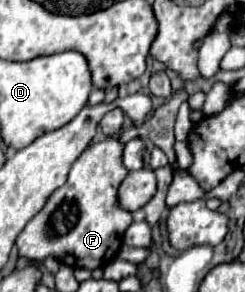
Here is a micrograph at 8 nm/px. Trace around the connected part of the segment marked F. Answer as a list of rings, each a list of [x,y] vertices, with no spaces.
[[[117,138],[91,144],[71,166],[65,186],[57,188],[49,202],[37,212],[17,238],[19,256],[33,264],[53,256],[71,268],[103,268],[115,256],[123,242],[123,234],[133,222],[133,214],[123,210],[117,200],[117,188],[127,176],[121,162],[123,144]]]

